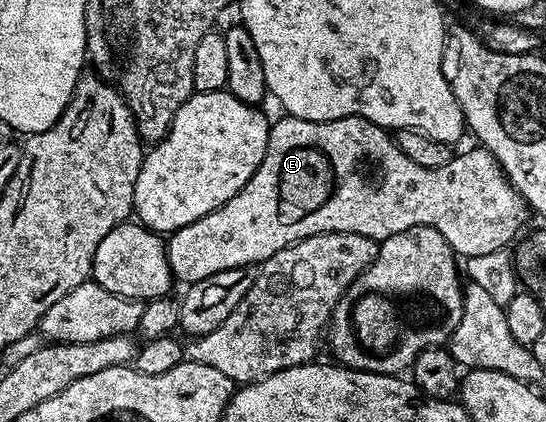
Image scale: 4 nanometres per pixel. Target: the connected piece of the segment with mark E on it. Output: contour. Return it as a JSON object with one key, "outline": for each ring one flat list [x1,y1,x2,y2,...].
{"outline":[[283,116,283,119,276,126,274,123,268,129,267,151,257,168,257,172,253,172,253,176,248,182,225,204,221,204,216,210,209,212,203,218,199,218,193,224,174,231,166,239,171,277,176,283,190,284,205,280,217,272,225,272,229,268,241,268,242,266,251,268,269,260,269,256,281,252,281,248,292,246,293,243,305,240,309,236,317,236,325,232,353,232,361,236,382,240,393,236,397,232,405,232,414,226,428,226,429,228,437,228,437,232,441,232,441,236,445,236,445,240,449,240,449,244,455,249,456,255,462,256,464,259,473,256,485,256,485,252,497,252,510,247,516,241,515,233,522,228,523,221,526,220,527,214,529,215,529,207,508,180,507,173,499,167,499,161,485,149,474,149,467,150,464,154,456,153,449,160,449,164,441,164,437,168,421,168,421,164,413,164,413,160,409,160,409,156,405,156,405,152,401,152,401,148,396,144,394,137,384,127,364,118,358,116,339,117,337,120,329,120,328,122,314,122,304,118]]}

